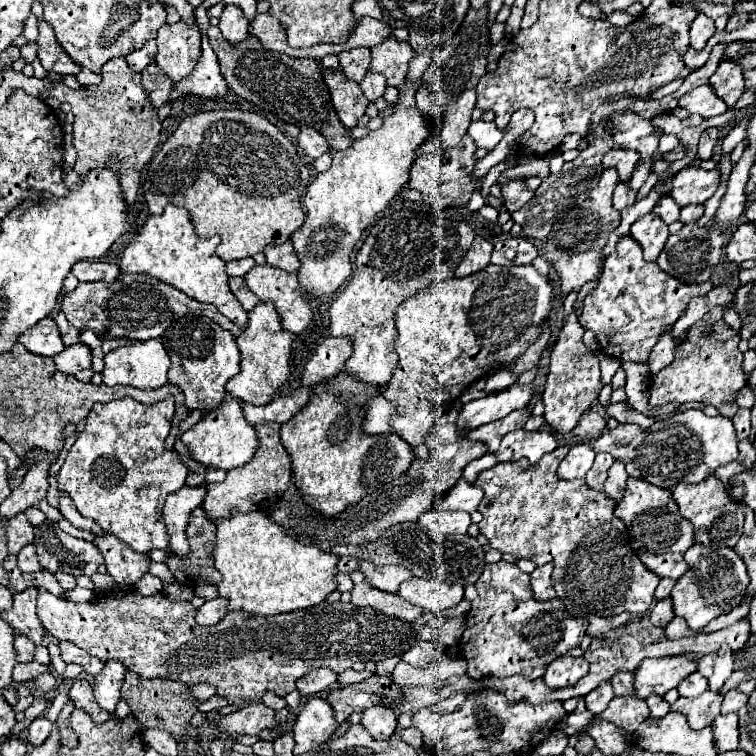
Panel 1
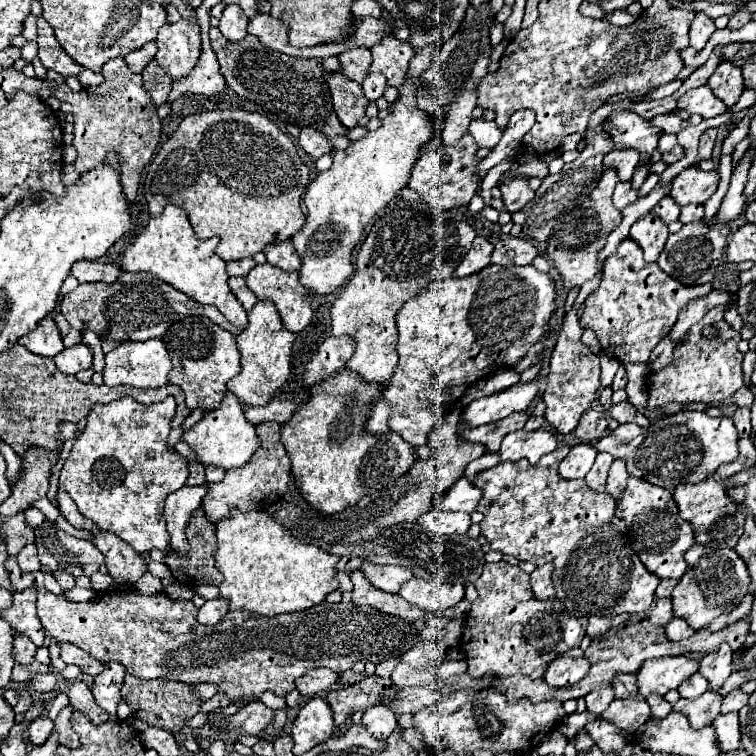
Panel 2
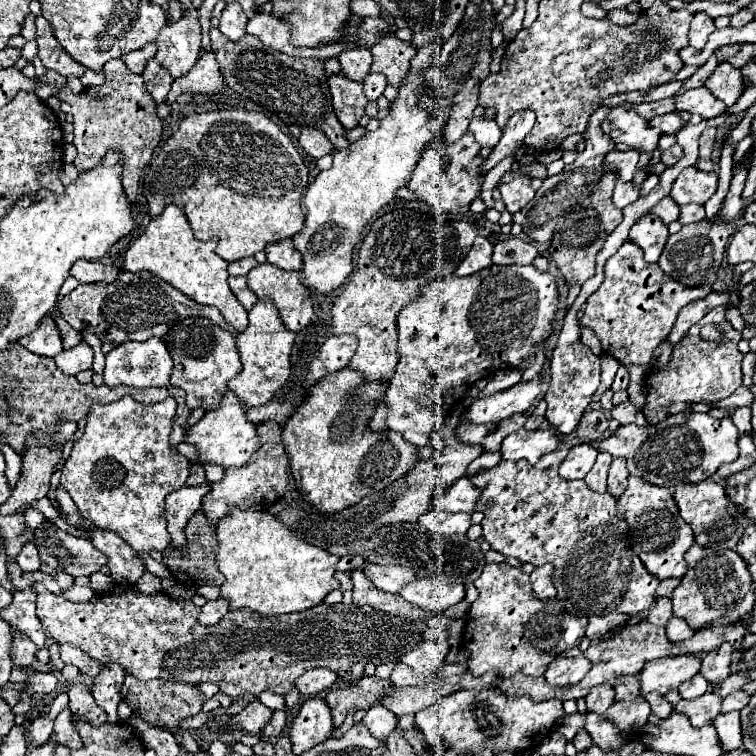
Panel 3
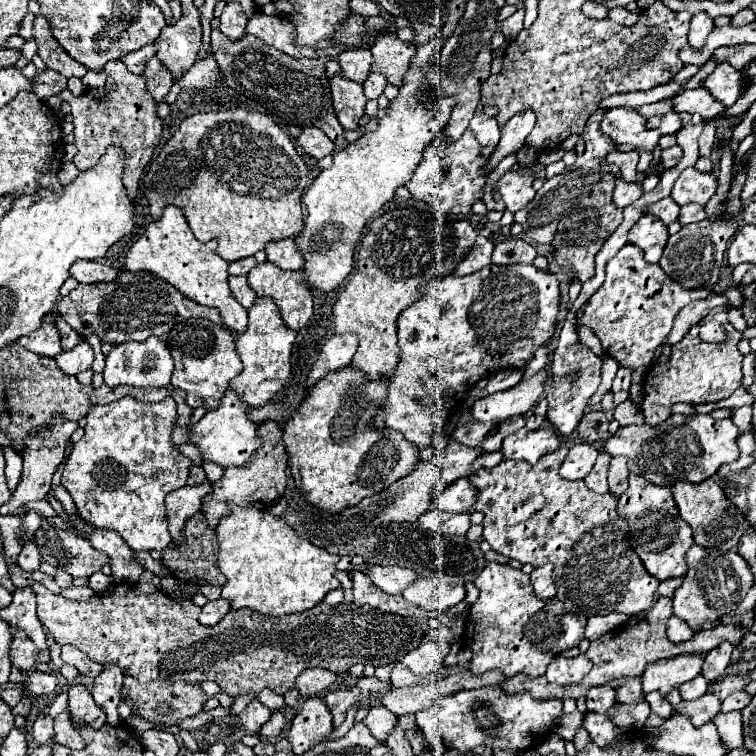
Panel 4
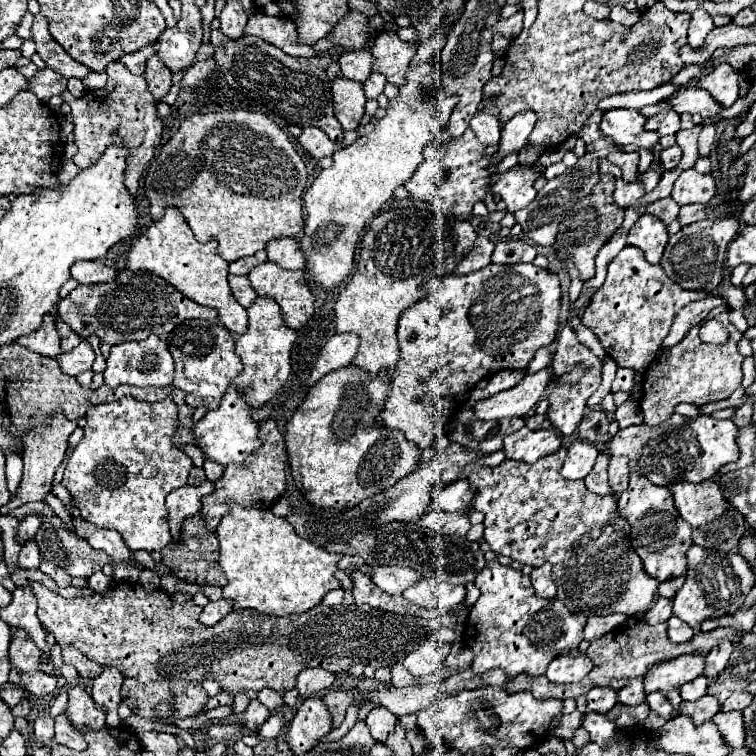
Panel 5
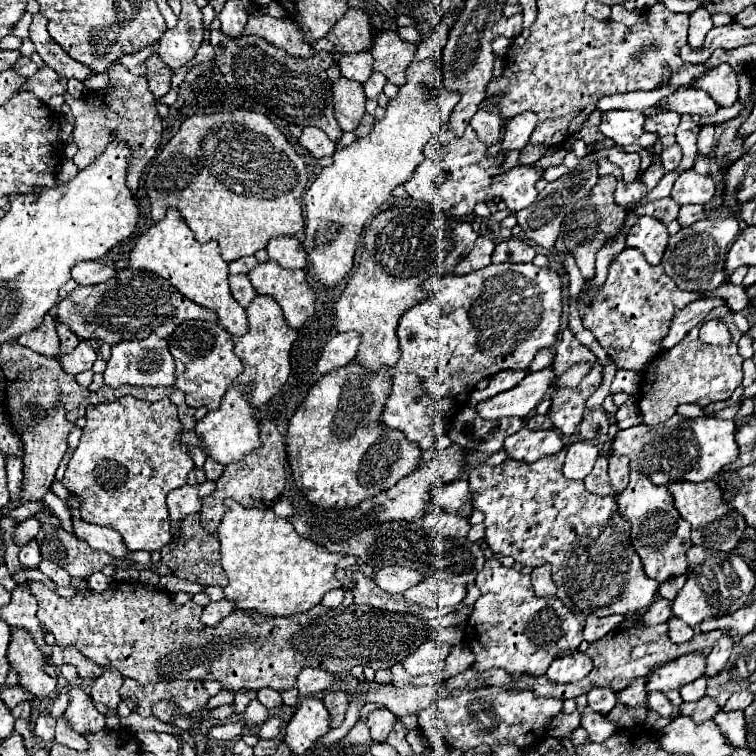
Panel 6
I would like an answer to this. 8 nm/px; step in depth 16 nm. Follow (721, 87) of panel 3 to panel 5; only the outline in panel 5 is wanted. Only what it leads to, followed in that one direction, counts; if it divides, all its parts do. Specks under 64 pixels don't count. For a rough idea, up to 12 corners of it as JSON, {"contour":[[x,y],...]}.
{"contour":[[718,64],[700,88],[722,106],[740,96],[740,72]]}

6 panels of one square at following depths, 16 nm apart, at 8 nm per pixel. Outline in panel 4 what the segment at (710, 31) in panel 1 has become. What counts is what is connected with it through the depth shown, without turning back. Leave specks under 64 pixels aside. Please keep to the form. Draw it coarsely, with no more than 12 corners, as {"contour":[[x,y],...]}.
{"contour":[[696,12],[690,22],[688,42],[700,50],[714,22],[706,12]]}

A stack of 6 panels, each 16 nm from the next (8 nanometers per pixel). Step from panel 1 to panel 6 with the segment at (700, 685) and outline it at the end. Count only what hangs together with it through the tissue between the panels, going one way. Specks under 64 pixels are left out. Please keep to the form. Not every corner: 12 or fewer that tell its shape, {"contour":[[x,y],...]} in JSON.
{"contour":[[696,678],[680,688],[684,702],[706,694],[706,678]]}

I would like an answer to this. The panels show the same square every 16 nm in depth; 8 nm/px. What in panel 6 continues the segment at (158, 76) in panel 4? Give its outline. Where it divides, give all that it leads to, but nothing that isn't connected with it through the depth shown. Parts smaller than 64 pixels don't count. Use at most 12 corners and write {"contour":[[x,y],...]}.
{"contour":[[152,54],[146,60],[148,88],[156,100],[168,94],[172,70]]}

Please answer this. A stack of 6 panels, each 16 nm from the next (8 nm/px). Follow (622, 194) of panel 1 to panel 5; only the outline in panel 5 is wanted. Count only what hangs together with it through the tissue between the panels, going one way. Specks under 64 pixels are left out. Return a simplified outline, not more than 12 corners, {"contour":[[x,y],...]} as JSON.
{"contour":[[618,180],[614,190],[614,204],[626,208],[642,194],[640,182],[626,184]]}

